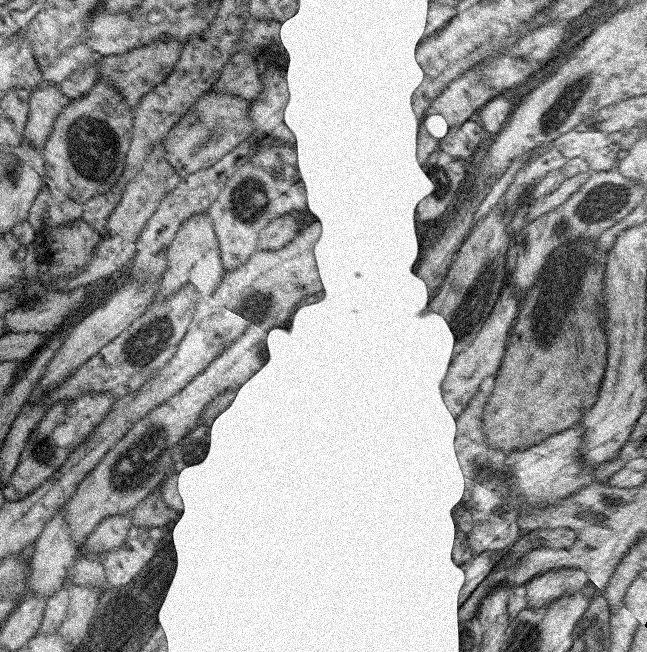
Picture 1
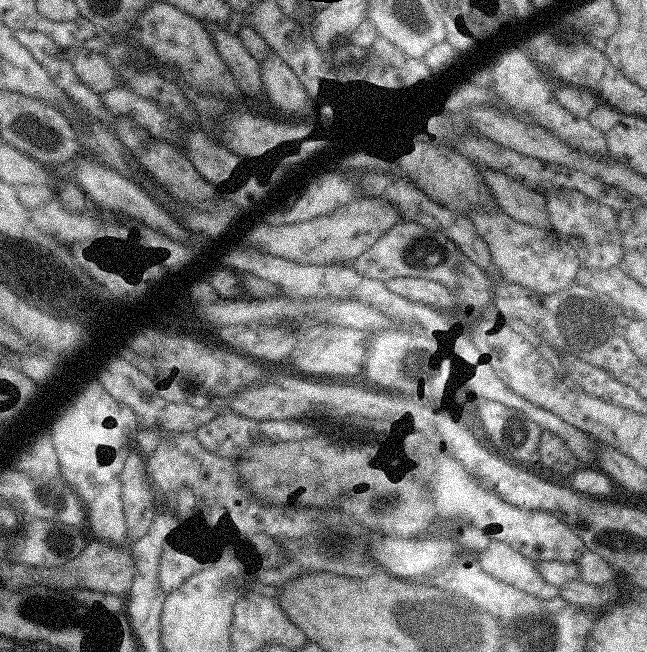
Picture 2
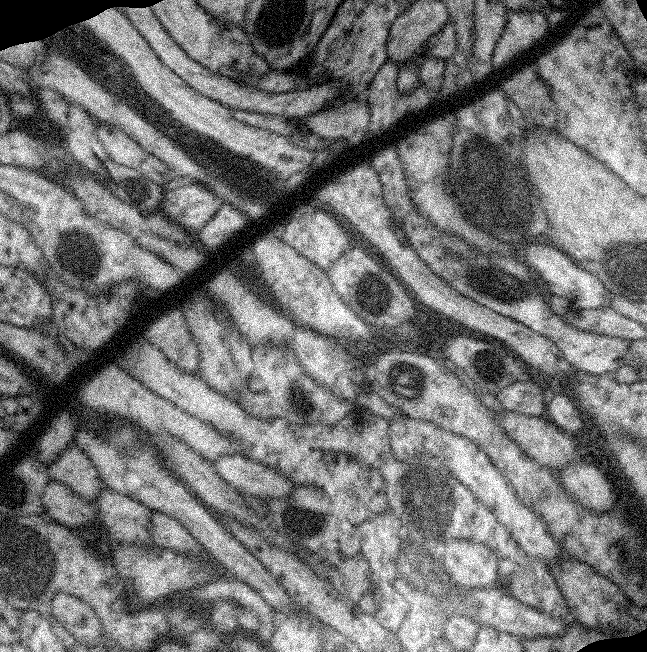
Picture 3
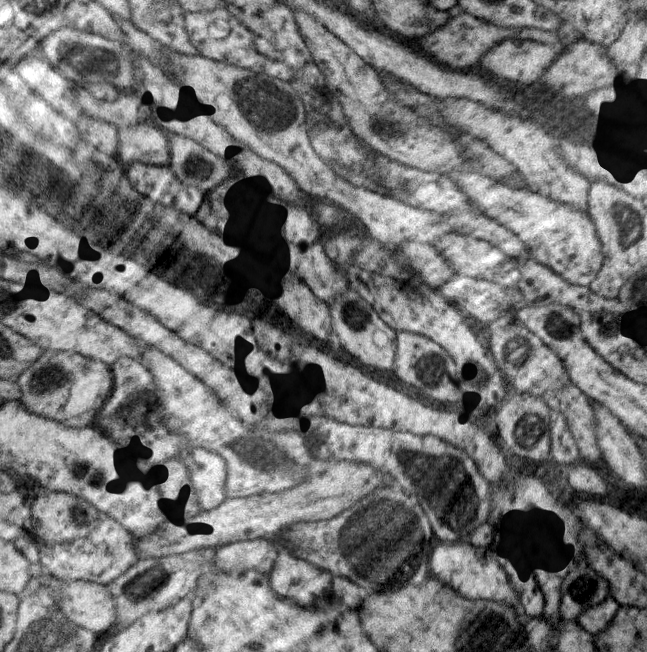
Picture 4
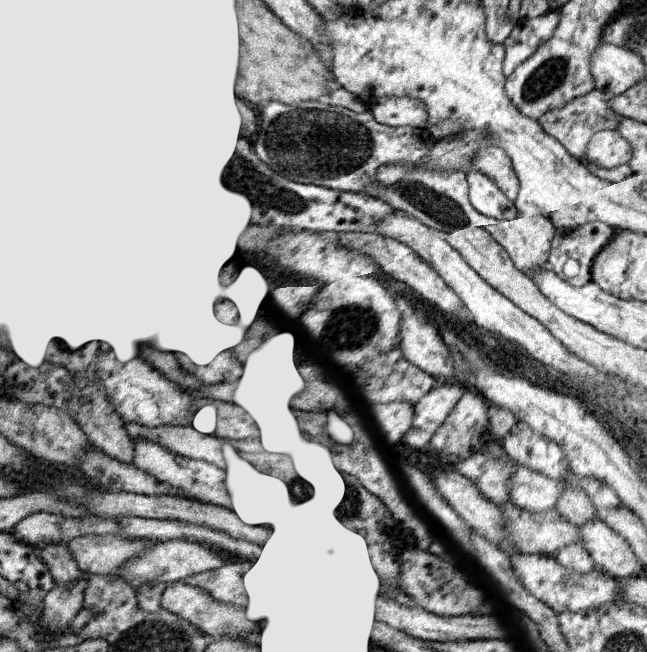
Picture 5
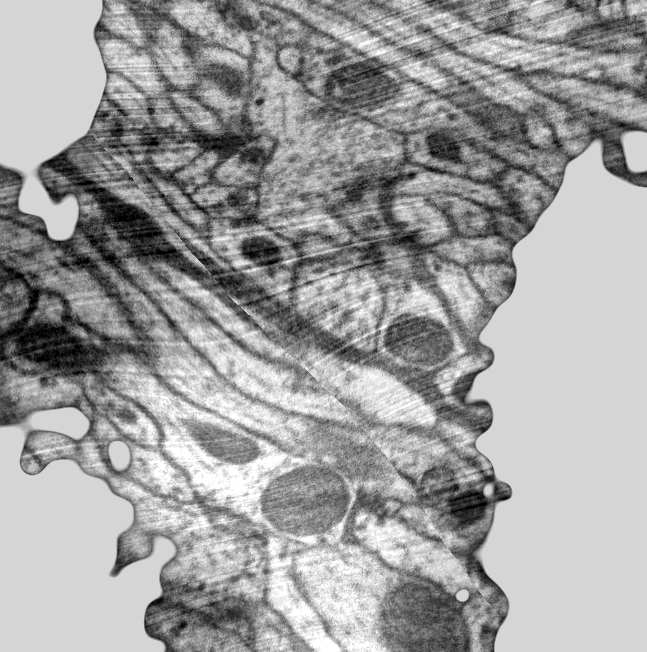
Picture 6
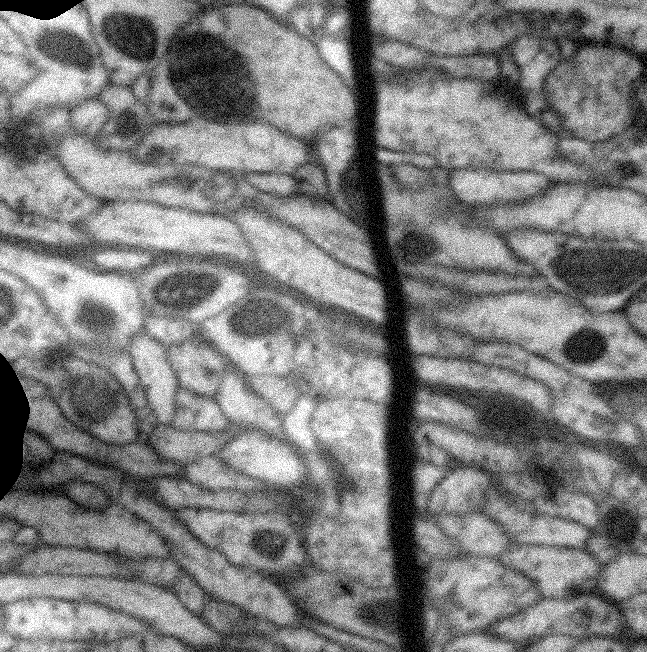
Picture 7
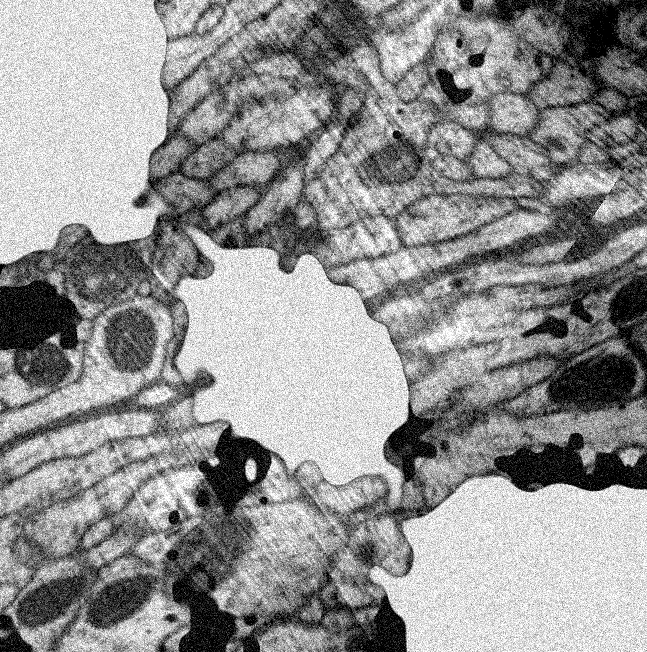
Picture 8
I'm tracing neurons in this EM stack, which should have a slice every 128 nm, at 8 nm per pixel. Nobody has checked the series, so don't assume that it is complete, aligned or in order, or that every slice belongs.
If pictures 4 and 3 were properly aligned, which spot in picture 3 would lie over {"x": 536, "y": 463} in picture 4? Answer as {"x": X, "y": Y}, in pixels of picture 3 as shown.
{"x": 525, "y": 368}

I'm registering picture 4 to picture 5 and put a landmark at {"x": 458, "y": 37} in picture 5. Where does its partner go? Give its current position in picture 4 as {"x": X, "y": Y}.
{"x": 244, "y": 647}

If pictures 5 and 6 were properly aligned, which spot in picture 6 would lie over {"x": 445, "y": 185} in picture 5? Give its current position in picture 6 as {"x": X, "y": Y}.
{"x": 192, "y": 449}

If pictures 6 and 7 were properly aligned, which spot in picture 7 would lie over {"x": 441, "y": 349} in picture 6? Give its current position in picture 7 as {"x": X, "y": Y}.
{"x": 246, "y": 317}

